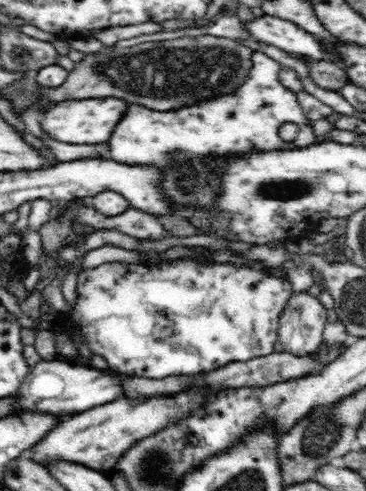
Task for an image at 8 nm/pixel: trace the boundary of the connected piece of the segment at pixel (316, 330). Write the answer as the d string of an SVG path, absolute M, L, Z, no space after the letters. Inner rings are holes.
M308 291L292 292L279 318L277 338L285 352L294 356L313 355L322 348L329 310Z

